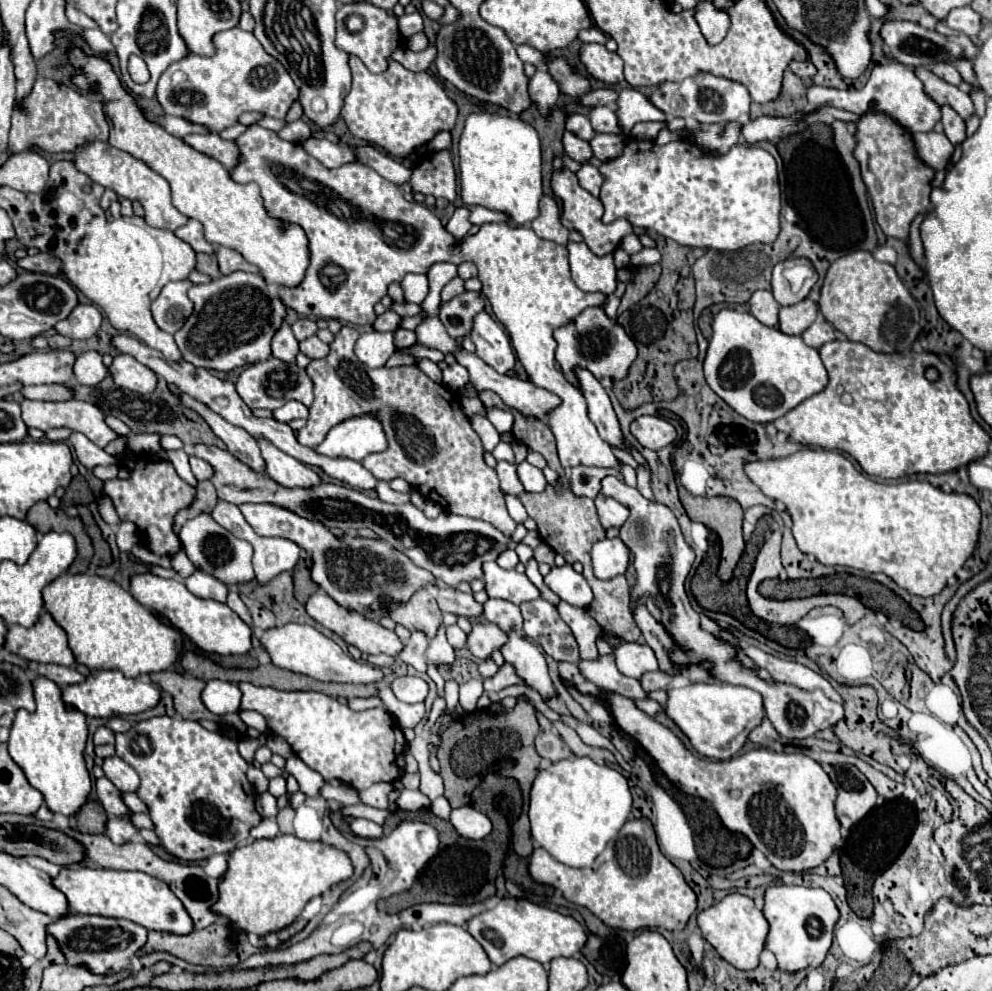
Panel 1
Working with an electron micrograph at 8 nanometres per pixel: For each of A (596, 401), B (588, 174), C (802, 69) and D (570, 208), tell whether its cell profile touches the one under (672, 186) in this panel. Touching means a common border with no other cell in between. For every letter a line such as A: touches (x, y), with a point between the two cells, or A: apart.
A: apart
B: touches (603, 180)
C: apart
D: touches (616, 219)

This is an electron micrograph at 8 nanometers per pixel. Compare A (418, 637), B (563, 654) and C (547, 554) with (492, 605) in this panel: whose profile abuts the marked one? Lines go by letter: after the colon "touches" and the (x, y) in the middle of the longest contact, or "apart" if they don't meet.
A: apart
B: touches (522, 617)
C: apart

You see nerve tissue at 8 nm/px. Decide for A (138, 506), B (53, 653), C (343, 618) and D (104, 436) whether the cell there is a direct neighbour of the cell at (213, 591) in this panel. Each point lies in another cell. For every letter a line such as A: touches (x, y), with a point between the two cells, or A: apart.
A: apart
B: apart
C: apart
D: apart

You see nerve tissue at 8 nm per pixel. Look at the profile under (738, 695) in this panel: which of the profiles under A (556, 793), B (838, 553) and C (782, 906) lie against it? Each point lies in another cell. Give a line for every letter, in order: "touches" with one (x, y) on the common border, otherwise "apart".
A: apart
B: apart
C: apart

